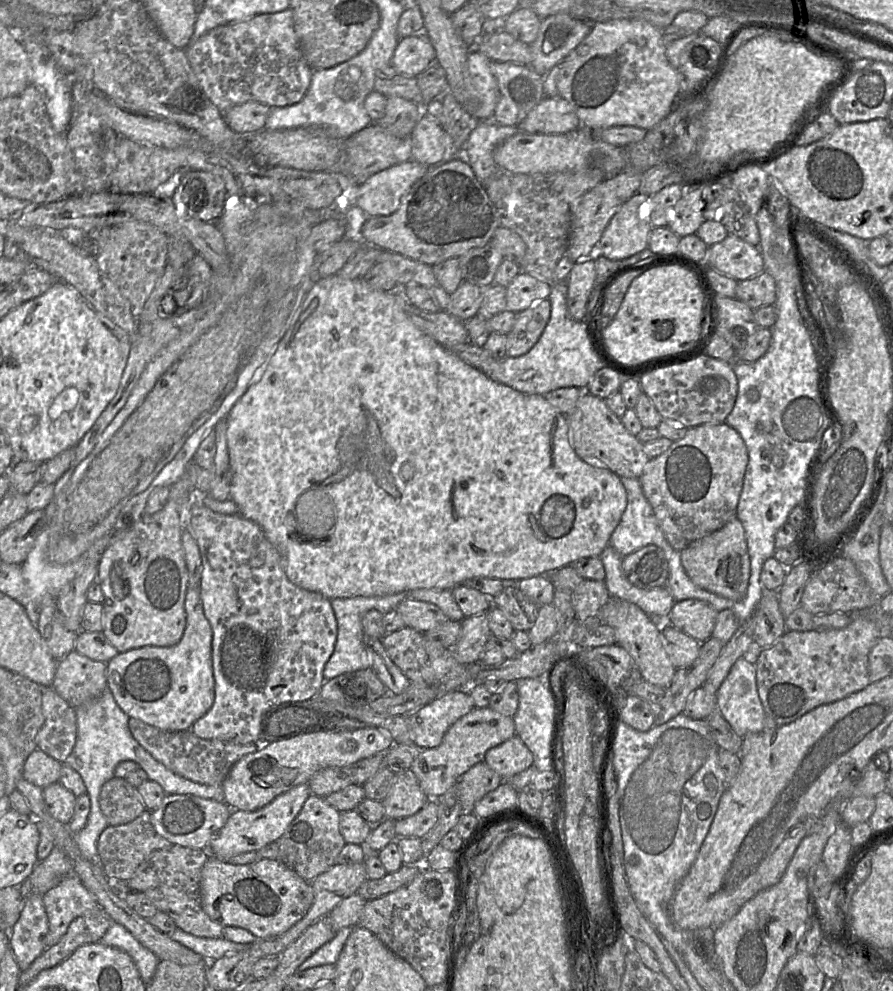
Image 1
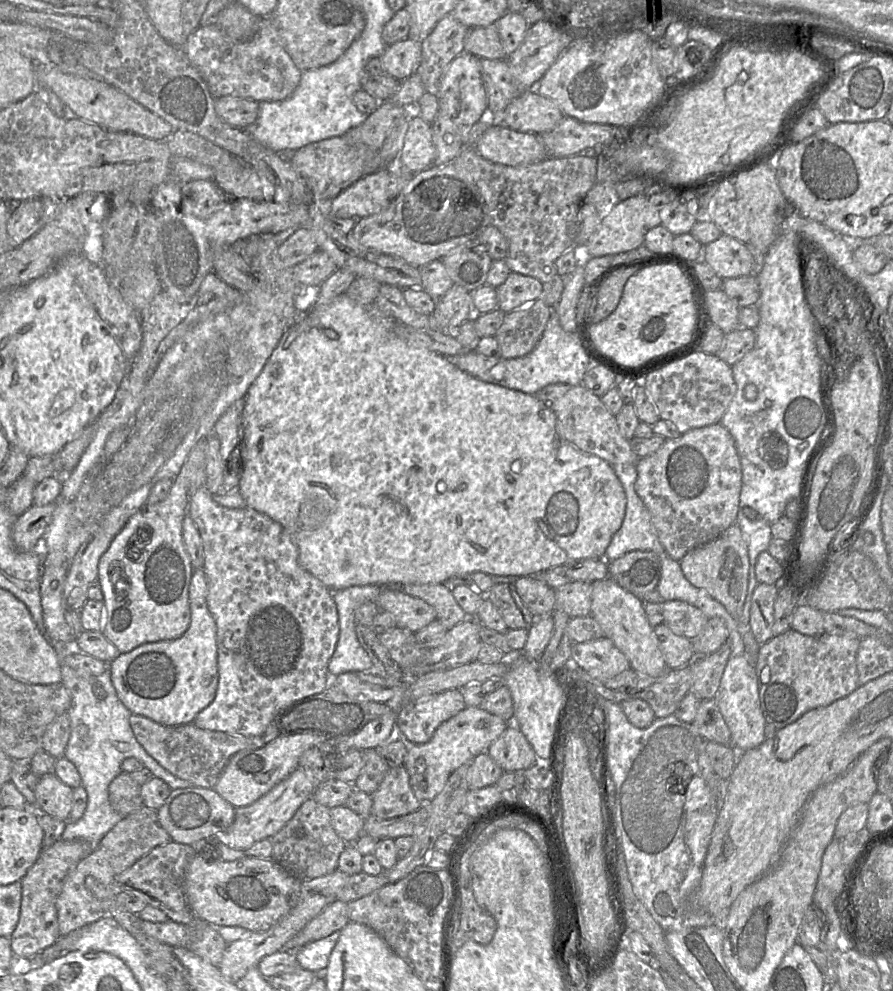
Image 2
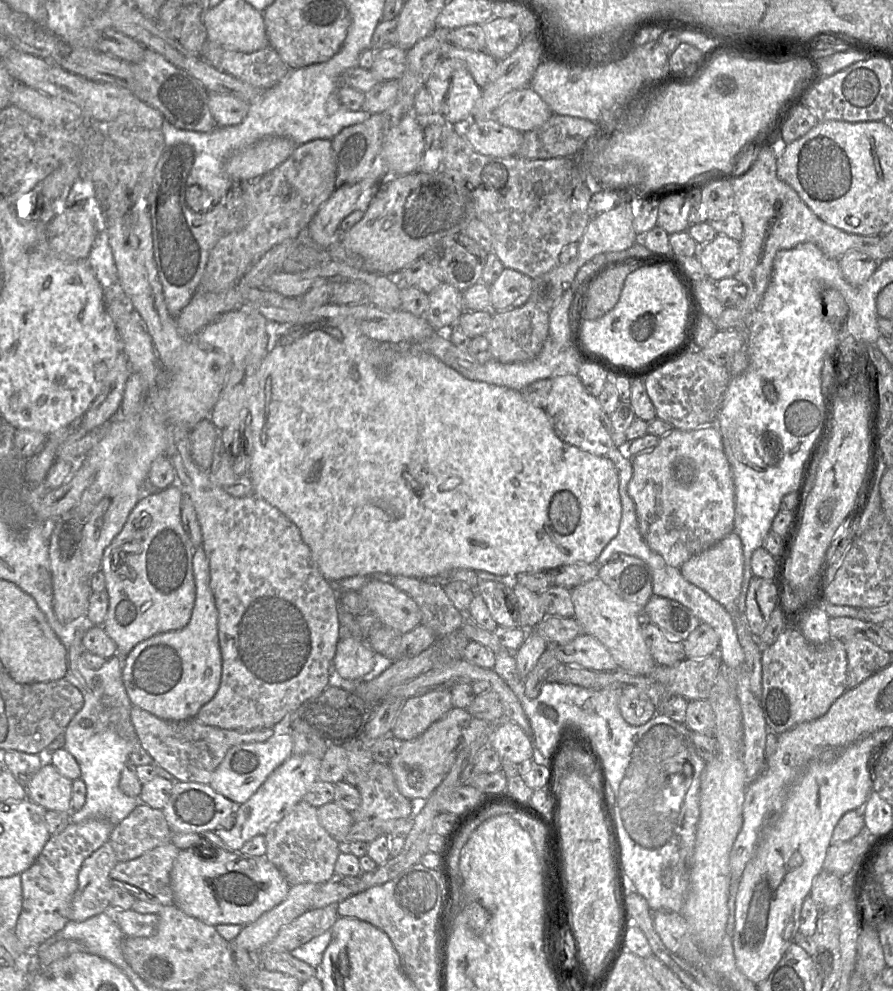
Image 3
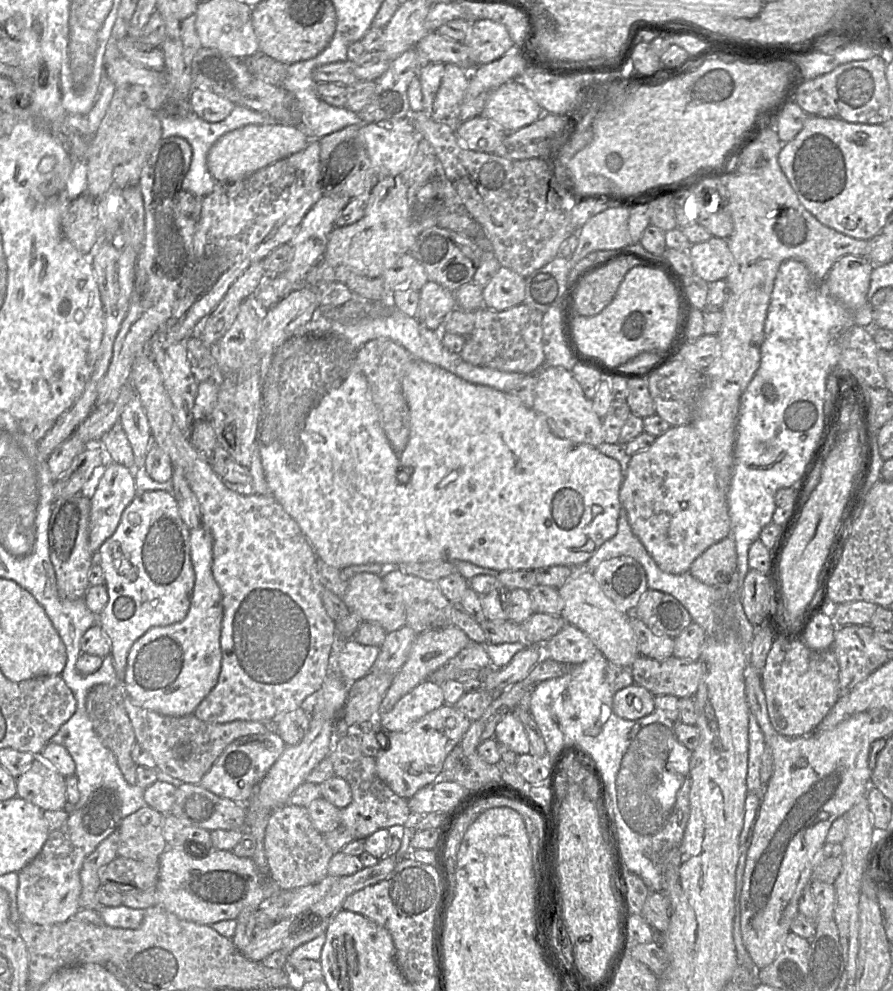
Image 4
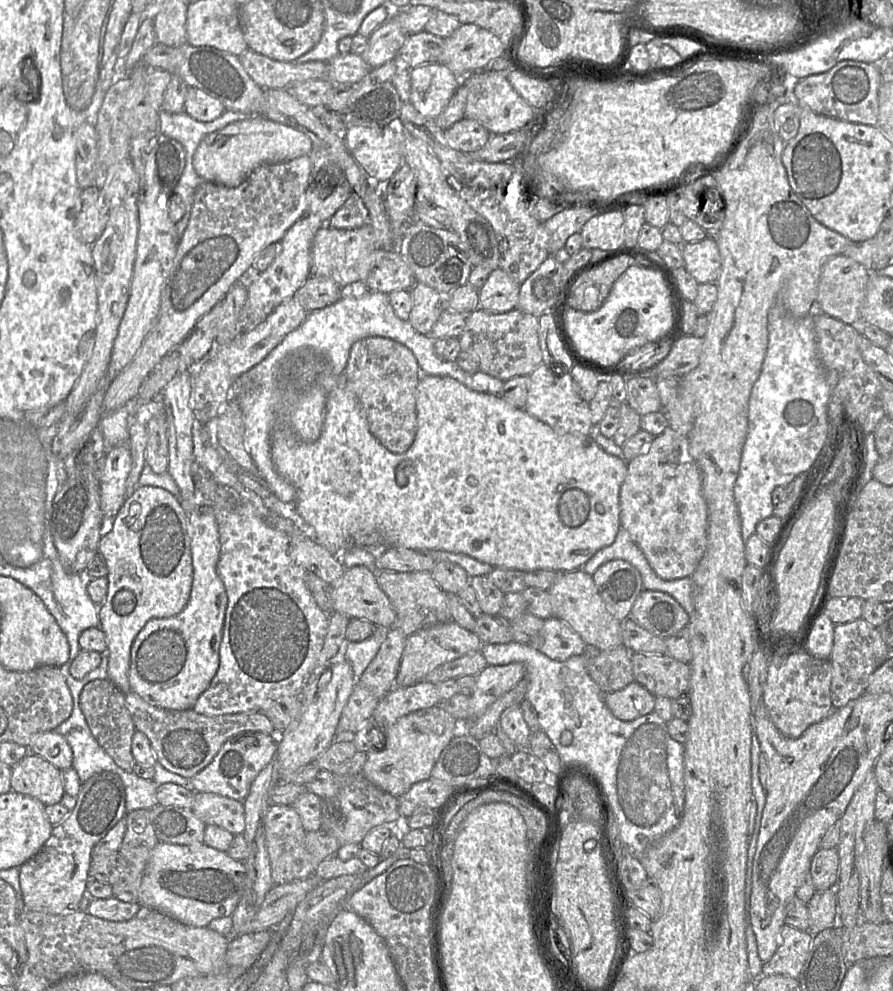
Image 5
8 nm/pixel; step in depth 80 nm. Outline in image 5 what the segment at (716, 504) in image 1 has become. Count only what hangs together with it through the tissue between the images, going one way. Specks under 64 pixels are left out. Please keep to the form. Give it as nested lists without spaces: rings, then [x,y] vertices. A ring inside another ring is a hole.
[[[668,426],[627,464],[627,475],[620,488],[620,526],[629,532],[660,578],[675,580],[690,577],[706,550],[708,506],[703,495],[701,471],[689,454],[687,439]]]

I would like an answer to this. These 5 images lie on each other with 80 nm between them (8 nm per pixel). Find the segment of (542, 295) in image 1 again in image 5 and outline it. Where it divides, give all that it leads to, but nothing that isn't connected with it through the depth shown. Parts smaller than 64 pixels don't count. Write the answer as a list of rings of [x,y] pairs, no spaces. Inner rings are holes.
[[[501,267],[493,270],[479,290],[479,308],[493,313],[504,313],[517,307],[520,285]]]

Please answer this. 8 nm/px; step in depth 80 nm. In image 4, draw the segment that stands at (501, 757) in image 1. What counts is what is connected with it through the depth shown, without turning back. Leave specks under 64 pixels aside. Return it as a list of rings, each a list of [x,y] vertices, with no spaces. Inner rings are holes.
[[[508,713],[500,720],[496,725],[494,738],[502,748],[507,748],[517,755],[530,751],[527,733],[514,713]]]

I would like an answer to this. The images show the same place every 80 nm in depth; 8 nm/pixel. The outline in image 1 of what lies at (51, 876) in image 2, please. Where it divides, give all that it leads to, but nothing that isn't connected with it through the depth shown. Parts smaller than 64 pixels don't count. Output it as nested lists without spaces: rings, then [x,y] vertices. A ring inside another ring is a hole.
[[[28,895],[18,921],[9,931],[9,947],[21,972],[45,950],[48,929],[43,895]]]

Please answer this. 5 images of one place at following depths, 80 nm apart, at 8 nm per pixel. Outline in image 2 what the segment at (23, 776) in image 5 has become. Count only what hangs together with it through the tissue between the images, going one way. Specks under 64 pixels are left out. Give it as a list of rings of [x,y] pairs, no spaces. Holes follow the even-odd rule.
[[[55,773],[39,777],[35,797],[35,811],[63,821],[69,819],[73,806],[73,788],[60,781]]]

